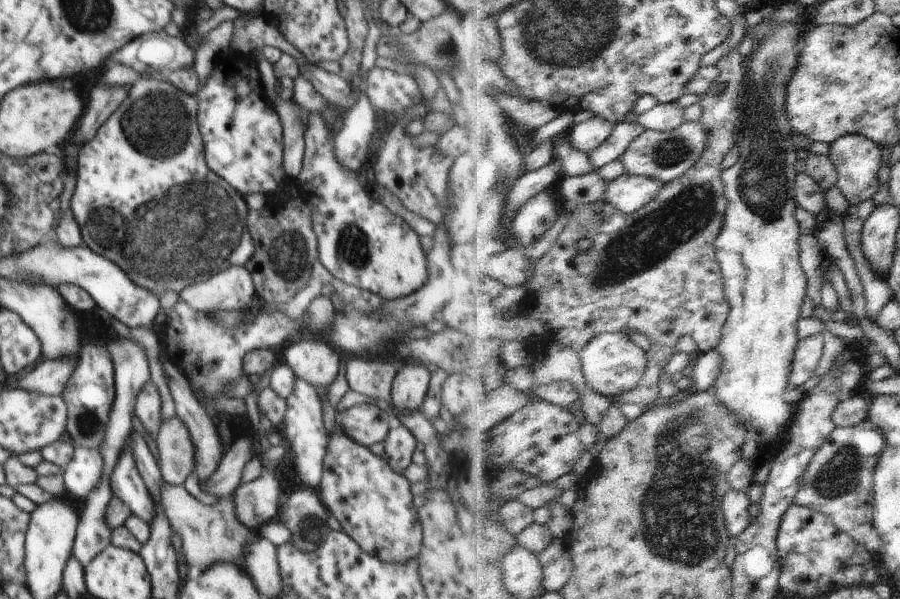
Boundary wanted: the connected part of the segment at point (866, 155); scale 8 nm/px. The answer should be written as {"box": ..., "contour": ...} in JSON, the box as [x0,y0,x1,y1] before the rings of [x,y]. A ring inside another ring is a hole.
{"box":[828,134,882,205],"contour":[[[848,134],[834,142],[828,154],[839,171],[838,186],[851,205],[860,205],[873,199],[874,196],[864,196],[870,188],[878,184],[880,188],[880,168],[882,168],[882,146],[867,138],[866,135]]]}

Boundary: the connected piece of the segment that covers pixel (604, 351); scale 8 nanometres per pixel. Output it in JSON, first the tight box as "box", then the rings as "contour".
{"box":[580,331,649,399],"contour":[[[620,331],[618,333],[606,332],[596,336],[580,354],[583,370],[588,379],[587,387],[590,391],[598,392],[610,399],[626,396],[636,389],[645,378],[649,366],[647,351]]]}

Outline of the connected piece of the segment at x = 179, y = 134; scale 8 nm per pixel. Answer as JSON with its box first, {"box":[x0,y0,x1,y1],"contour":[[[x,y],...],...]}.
{"box":[70,74,254,297],"contour":[[[166,74],[143,76],[130,88],[128,98],[110,116],[110,122],[104,122],[100,126],[96,136],[88,144],[83,144],[77,156],[78,176],[71,198],[70,211],[80,227],[83,244],[114,262],[116,266],[120,267],[120,270],[132,278],[132,282],[136,286],[140,286],[140,288],[144,288],[158,297],[165,290],[174,290],[180,293],[186,284],[196,284],[208,280],[212,274],[216,274],[228,266],[234,266],[234,264],[242,266],[250,260],[250,256],[254,252],[254,246],[252,246],[252,240],[250,240],[250,234],[246,228],[248,226],[246,214],[249,213],[249,209],[245,198],[232,186],[228,186],[228,182],[212,172],[207,165],[204,142],[197,123],[197,105],[197,98],[178,90],[166,79]]]}

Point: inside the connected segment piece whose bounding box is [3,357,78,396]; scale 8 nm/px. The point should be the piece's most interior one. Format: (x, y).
(50, 377)

